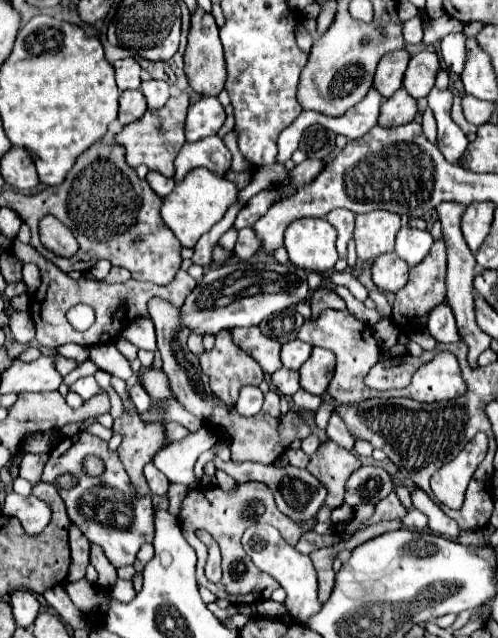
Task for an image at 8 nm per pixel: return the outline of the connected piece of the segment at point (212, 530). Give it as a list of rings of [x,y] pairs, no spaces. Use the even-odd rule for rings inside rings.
[[[256,481],[238,485],[236,491],[230,493],[230,495],[224,493],[220,487],[216,487],[216,489],[200,487],[200,489],[192,491],[184,499],[184,507],[182,507],[179,520],[184,527],[186,525],[200,527],[216,539],[216,543],[220,545],[220,551],[222,551],[222,571],[224,571],[224,575],[222,575],[220,583],[210,583],[210,585],[206,583],[206,587],[214,595],[224,597],[230,603],[240,603],[240,605],[268,599],[270,593],[274,589],[278,589],[278,583],[268,573],[262,573],[260,569],[256,569],[254,563],[250,563],[250,557],[244,553],[244,549],[240,545],[240,537],[246,531],[246,527],[256,525],[256,523],[274,525],[280,531],[280,535],[286,539],[286,543],[296,545],[298,539],[304,533],[312,531],[312,527],[316,525],[316,517],[312,521],[304,521],[304,523],[296,523],[290,517],[284,517],[284,513],[280,513],[276,509],[276,503],[274,503],[274,497],[272,497],[272,491],[268,489],[268,485],[256,483]],[[228,595],[234,595],[234,597],[228,597]]]

